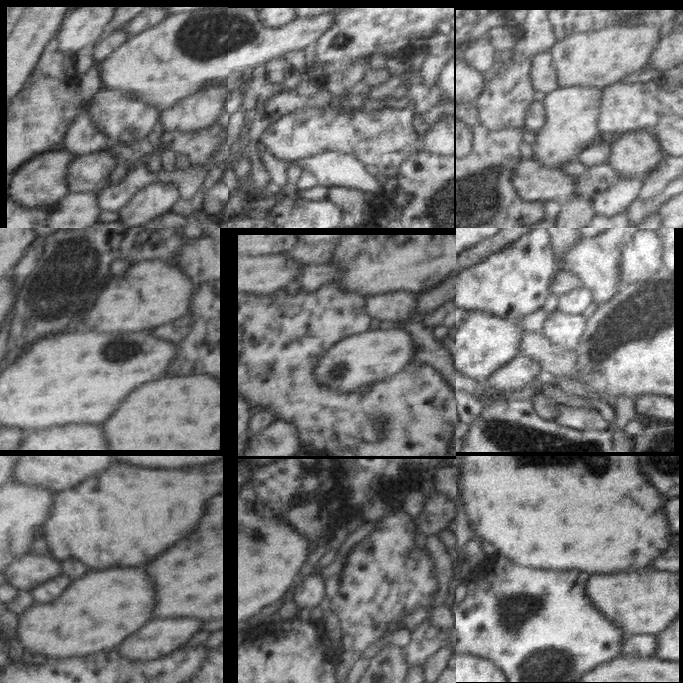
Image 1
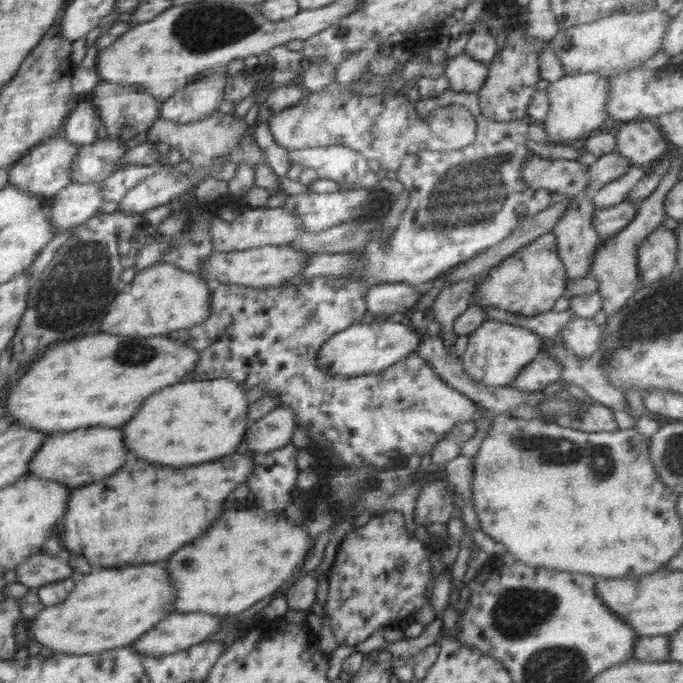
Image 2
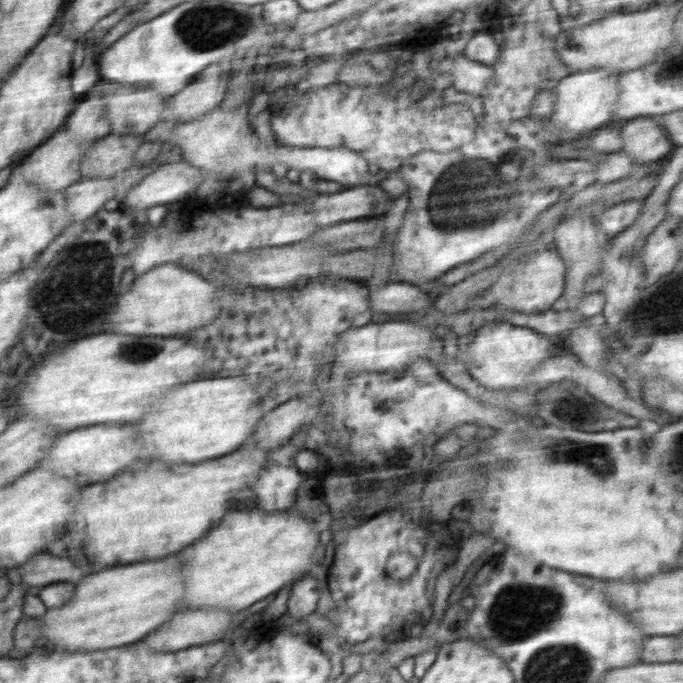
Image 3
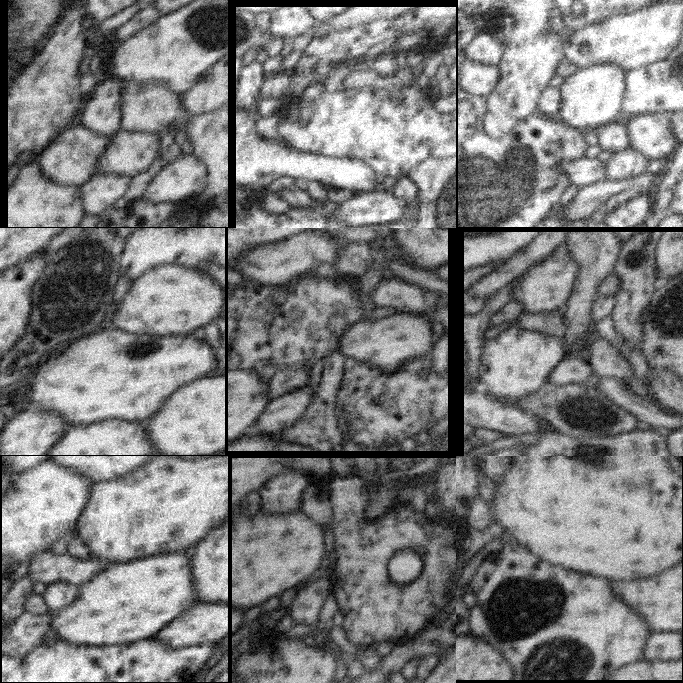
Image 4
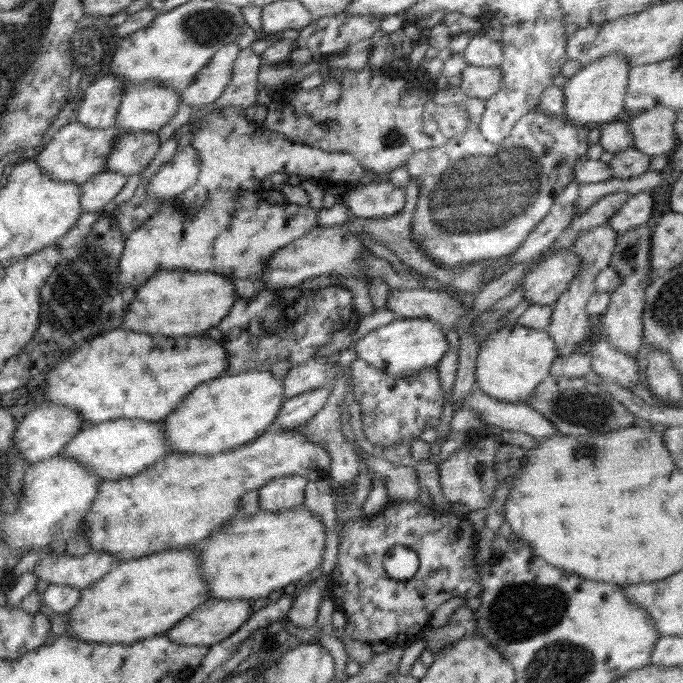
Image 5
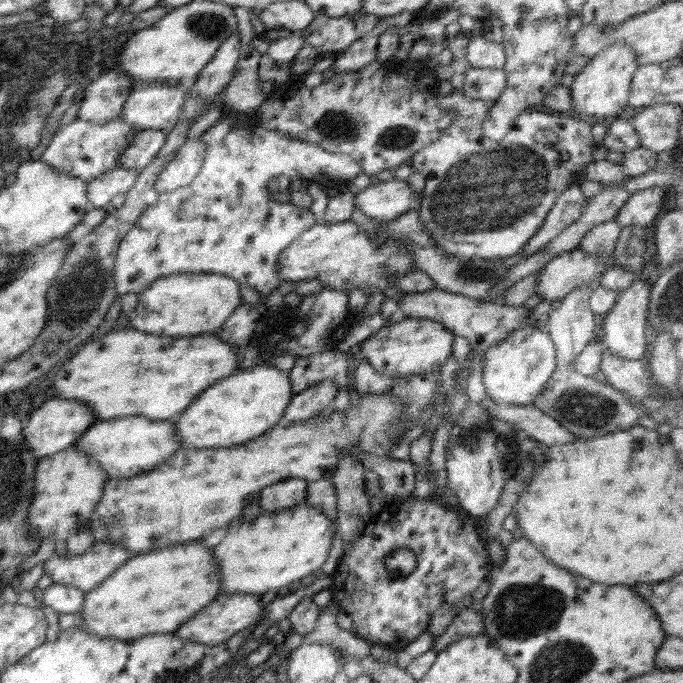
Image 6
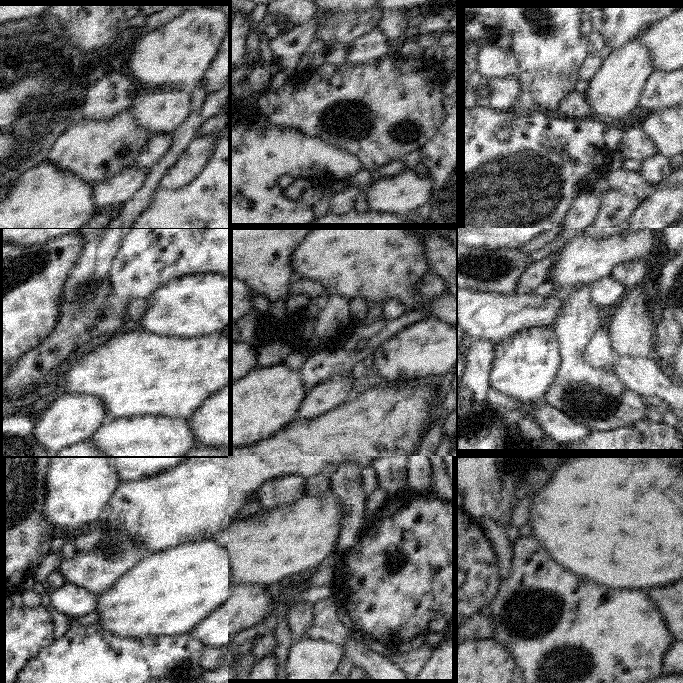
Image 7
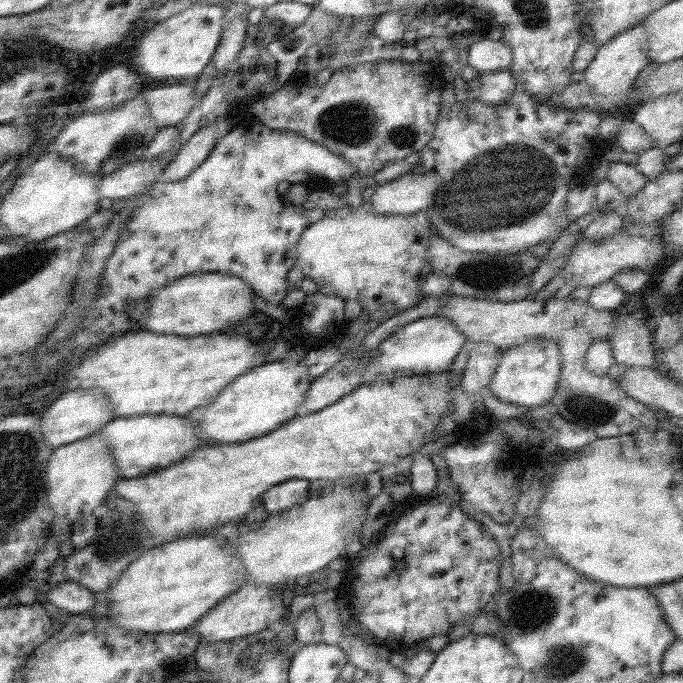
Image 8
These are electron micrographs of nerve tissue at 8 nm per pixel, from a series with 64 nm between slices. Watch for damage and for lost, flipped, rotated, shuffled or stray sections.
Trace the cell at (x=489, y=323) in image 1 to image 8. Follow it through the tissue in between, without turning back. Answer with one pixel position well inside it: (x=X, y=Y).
(x=529, y=375)

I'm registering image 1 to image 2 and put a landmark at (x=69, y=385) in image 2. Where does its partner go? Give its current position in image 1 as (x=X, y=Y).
(x=61, y=379)

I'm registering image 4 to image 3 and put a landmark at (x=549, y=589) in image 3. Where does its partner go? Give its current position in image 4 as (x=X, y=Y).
(x=548, y=585)

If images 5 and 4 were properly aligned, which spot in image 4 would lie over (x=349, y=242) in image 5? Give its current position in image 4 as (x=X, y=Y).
(x=342, y=237)

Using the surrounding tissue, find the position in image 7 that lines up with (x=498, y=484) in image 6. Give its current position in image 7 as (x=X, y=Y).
(x=500, y=487)

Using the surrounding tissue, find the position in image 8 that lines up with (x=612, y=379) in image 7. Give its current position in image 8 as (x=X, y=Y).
(x=610, y=386)

